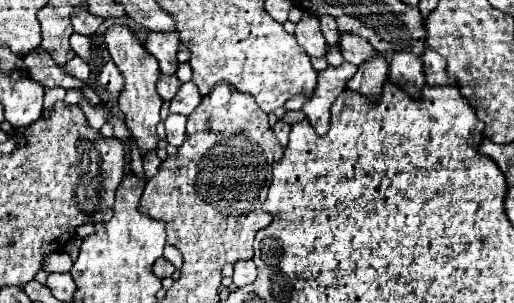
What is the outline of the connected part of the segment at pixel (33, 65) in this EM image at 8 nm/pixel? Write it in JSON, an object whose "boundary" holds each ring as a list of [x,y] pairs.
{"boundary":[[[32,53],[24,57],[22,67],[32,79],[38,79],[42,87],[64,87],[64,89],[78,89],[82,87],[82,81],[76,81],[72,75],[68,75],[60,65],[54,63],[54,59],[46,53]]]}

